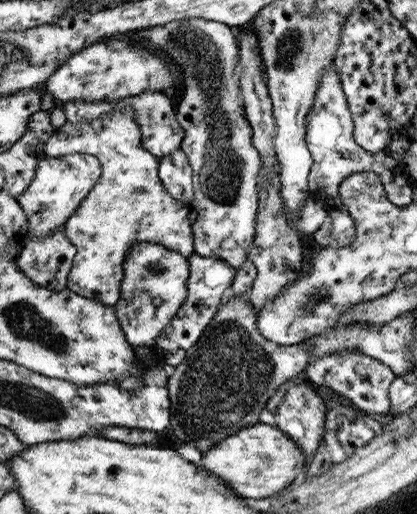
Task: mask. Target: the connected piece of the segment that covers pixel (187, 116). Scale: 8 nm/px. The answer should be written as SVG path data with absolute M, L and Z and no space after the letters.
M182 18L161 26L137 29L125 36L133 37L137 43L165 54L179 71L183 95L175 112L176 119L184 130L180 148L186 154L192 168L194 193L187 207L192 230L195 232L195 252L199 256L220 258L237 270L246 261L256 234L256 214L259 210L256 182L262 160L260 151L252 141L252 125L243 110L238 75L240 48L237 47L231 27L204 18Z

